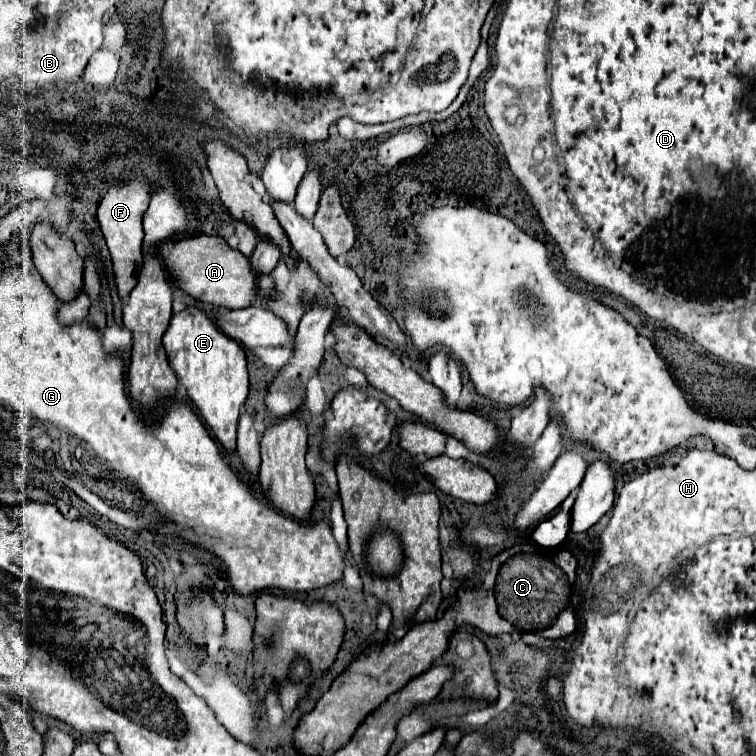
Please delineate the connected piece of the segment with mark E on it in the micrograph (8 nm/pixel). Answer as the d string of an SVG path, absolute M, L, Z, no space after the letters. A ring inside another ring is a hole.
M187 307L185 311L175 313L171 317L171 323L163 335L163 347L167 351L167 357L175 375L179 377L179 383L185 387L187 397L197 407L205 423L211 427L213 435L221 441L225 449L233 451L235 433L237 433L239 457L245 463L247 471L251 475L257 475L259 463L261 463L259 433L253 427L253 417L247 411L241 413L241 407L247 399L247 387L249 387L247 357L243 347L235 339L229 339L229 335L225 335L213 323L213 319L199 307Z

